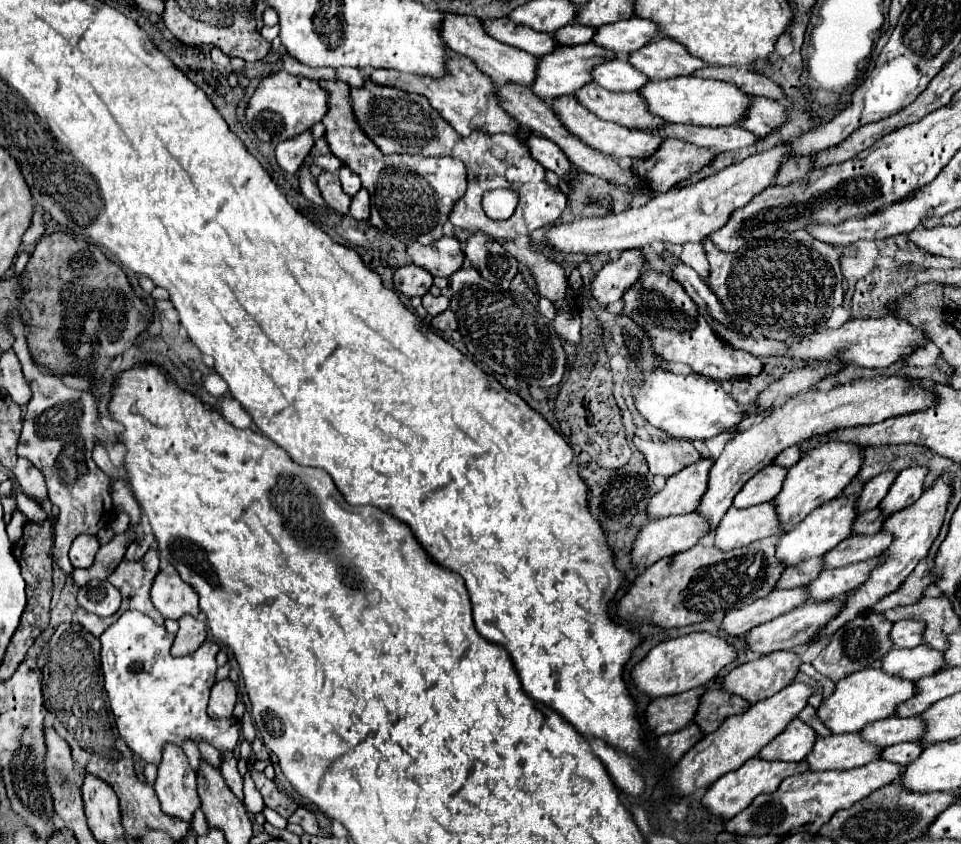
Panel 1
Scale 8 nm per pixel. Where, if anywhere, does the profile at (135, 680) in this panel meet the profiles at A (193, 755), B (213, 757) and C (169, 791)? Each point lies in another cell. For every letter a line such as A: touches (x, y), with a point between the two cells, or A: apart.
A: touches (188, 739)
B: touches (209, 744)
C: touches (163, 749)

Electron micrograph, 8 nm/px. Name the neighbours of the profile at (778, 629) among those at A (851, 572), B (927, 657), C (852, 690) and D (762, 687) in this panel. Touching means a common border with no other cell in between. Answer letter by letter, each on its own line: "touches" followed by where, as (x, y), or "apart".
A: touches (826, 600)
B: apart
C: apart
D: touches (779, 650)

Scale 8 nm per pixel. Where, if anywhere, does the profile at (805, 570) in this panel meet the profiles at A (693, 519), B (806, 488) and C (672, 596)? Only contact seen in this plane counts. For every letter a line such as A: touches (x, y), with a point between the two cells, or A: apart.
A: apart
B: apart
C: touches (780, 576)

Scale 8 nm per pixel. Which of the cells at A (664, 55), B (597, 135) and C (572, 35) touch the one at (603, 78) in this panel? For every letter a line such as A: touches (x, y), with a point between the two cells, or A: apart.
A: touches (637, 69)
B: apart
C: apart

